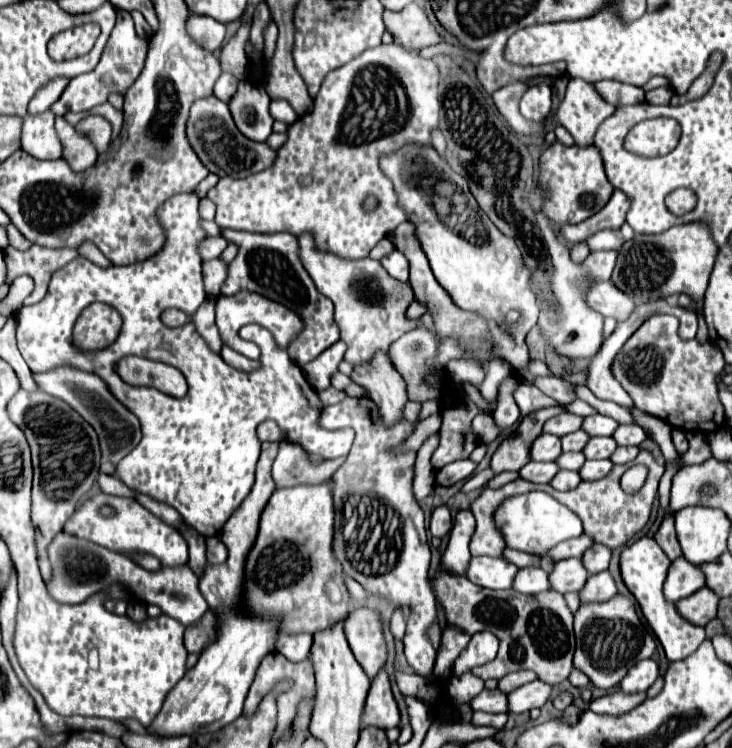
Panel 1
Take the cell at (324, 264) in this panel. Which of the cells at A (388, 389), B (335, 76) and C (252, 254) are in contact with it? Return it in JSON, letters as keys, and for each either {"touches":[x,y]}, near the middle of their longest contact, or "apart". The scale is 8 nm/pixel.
{"A":{"touches":[372,359]},"B":{"touches":[330,251]},"C":{"touches":[317,288]}}

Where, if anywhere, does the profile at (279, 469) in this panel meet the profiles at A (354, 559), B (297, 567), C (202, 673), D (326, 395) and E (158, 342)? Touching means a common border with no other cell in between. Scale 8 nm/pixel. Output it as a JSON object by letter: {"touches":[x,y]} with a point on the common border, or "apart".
{"A":{"touches":[339,466]},"B":{"touches":[304,483]},"C":{"touches":[271,466]},"D":"apart","E":{"touches":[297,445]}}

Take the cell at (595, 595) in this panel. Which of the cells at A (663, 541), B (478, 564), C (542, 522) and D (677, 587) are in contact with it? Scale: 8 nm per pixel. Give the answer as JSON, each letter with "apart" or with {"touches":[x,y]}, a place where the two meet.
{"A":"apart","B":"apart","C":"apart","D":"apart"}

